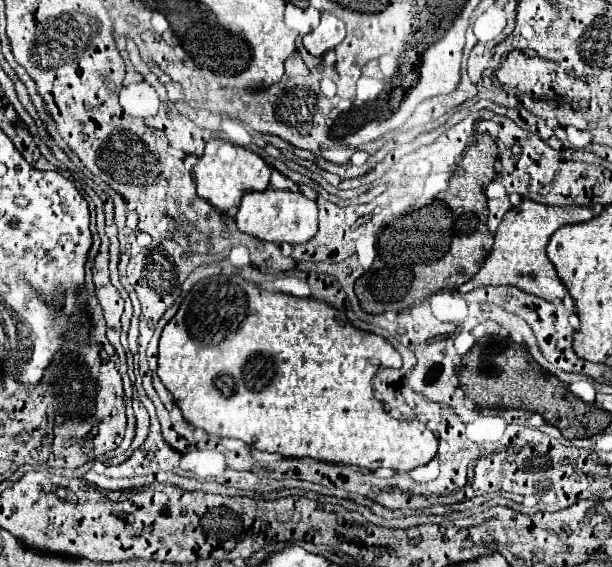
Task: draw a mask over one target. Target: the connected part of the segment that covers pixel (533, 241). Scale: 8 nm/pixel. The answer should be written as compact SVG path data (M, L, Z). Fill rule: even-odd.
M523 199L519 207L509 209L505 213L501 225L495 231L495 243L493 251L485 259L481 271L461 287L457 287L461 293L473 291L483 285L515 285L525 293L533 293L541 299L559 301L565 295L565 285L559 279L555 267L551 265L545 247L549 243L549 237L563 225L581 223L593 219L591 207L549 207L543 203L531 203L529 199Z

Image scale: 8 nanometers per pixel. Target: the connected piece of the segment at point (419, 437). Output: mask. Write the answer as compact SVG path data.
M217 275L217 277L207 277L207 279L199 281L187 293L187 297L183 299L175 317L165 325L165 329L161 333L161 339L159 339L159 369L157 369L157 373L163 381L163 385L171 391L177 407L183 411L183 417L193 427L205 429L209 435L241 439L245 443L253 443L253 447L259 449L259 451L281 453L285 457L313 457L317 461L327 461L327 463L361 465L369 471L373 471L375 467L389 467L389 469L395 469L395 471L411 471L419 465L427 465L437 455L439 441L433 435L433 431L429 431L425 427L425 423L395 419L383 409L383 403L375 399L371 379L373 379L379 365L401 367L399 351L381 335L361 331L361 329L353 327L351 323L343 325L343 313L339 309L335 309L333 305L329 305L325 301L317 301L317 299L301 299L301 297L295 297L295 295L271 293L271 291L259 289L257 285L243 279L241 275L231 275L231 277Z

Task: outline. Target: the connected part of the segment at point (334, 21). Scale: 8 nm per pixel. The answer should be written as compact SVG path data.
M325 11L321 23L303 37L303 45L311 55L323 55L329 49L335 49L345 39L345 23L333 13Z

